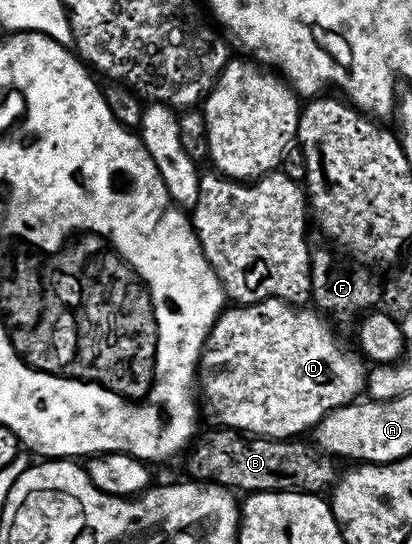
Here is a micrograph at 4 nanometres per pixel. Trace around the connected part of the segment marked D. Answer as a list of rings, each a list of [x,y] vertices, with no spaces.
[[[271,297],[237,310],[237,313],[225,312],[216,321],[214,336],[206,345],[207,356],[209,353],[216,365],[202,373],[202,381],[204,377],[208,384],[208,394],[204,401],[202,397],[203,408],[205,405],[213,409],[220,420],[217,422],[223,428],[235,429],[244,435],[292,439],[304,435],[307,429],[308,432],[315,430],[317,423],[328,413],[353,404],[365,392],[365,358],[355,348],[347,349],[336,338],[331,323],[323,321],[328,319],[315,308],[297,307],[293,302]]]

